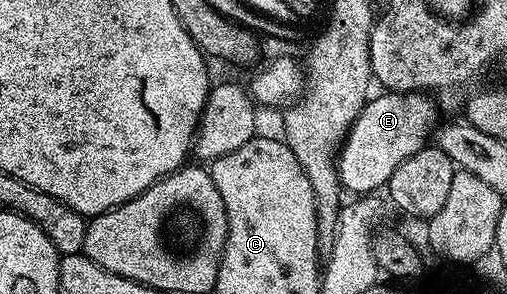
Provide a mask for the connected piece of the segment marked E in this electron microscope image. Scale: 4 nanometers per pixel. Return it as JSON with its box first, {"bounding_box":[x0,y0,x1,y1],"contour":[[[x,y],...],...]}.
{"bounding_box":[338,91,439,195],"contour":[[[382,91],[379,94],[379,97],[374,95],[367,100],[338,154],[338,180],[342,182],[343,190],[350,192],[351,189],[354,195],[370,195],[381,185],[383,188],[404,159],[427,148],[429,141],[426,140],[429,137],[431,140],[439,124],[438,113],[430,102],[433,100],[425,92]]]}

